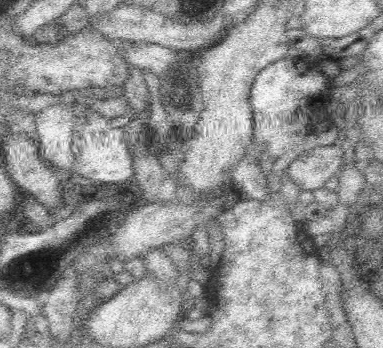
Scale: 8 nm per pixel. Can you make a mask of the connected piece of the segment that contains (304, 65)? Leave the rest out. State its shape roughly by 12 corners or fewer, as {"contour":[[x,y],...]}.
{"contour":[[285,57],[250,91],[253,148],[300,149],[332,99],[316,61]]}

